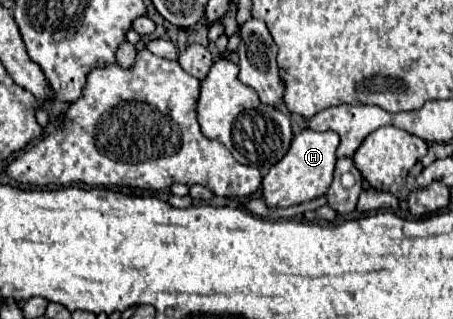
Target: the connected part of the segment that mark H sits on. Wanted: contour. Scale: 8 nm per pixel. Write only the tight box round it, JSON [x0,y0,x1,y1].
[263,129,339,207]

